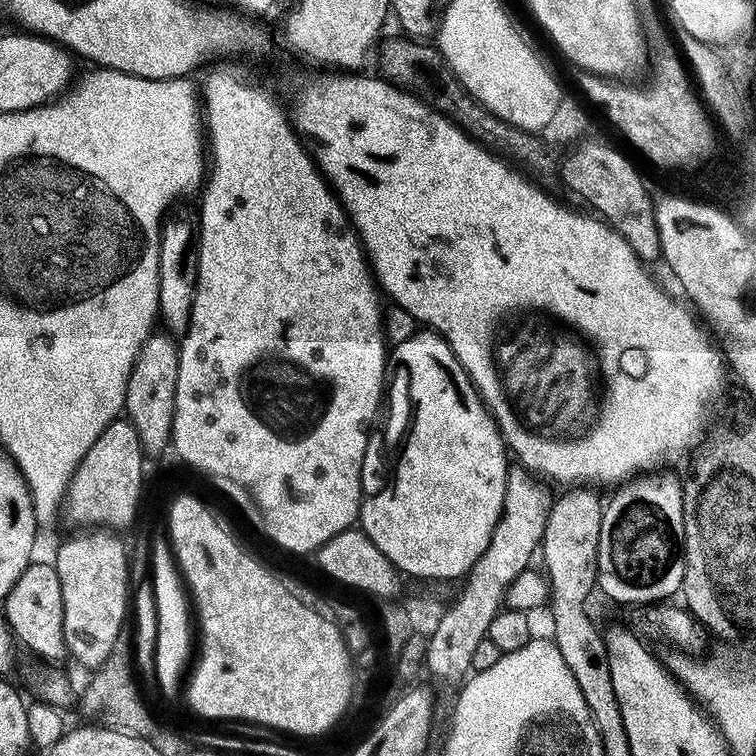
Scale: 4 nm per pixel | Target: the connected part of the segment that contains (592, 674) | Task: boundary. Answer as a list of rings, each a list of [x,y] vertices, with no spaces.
[[[584,486],[571,487],[567,492],[553,501],[540,547],[540,559],[544,562],[549,581],[548,611],[554,624],[552,640],[586,698],[603,752],[607,754],[609,745],[606,741],[610,739],[611,731],[602,712],[615,709],[615,694],[603,635],[592,626],[584,610],[588,596],[596,588],[598,536],[604,504],[593,489]]]

